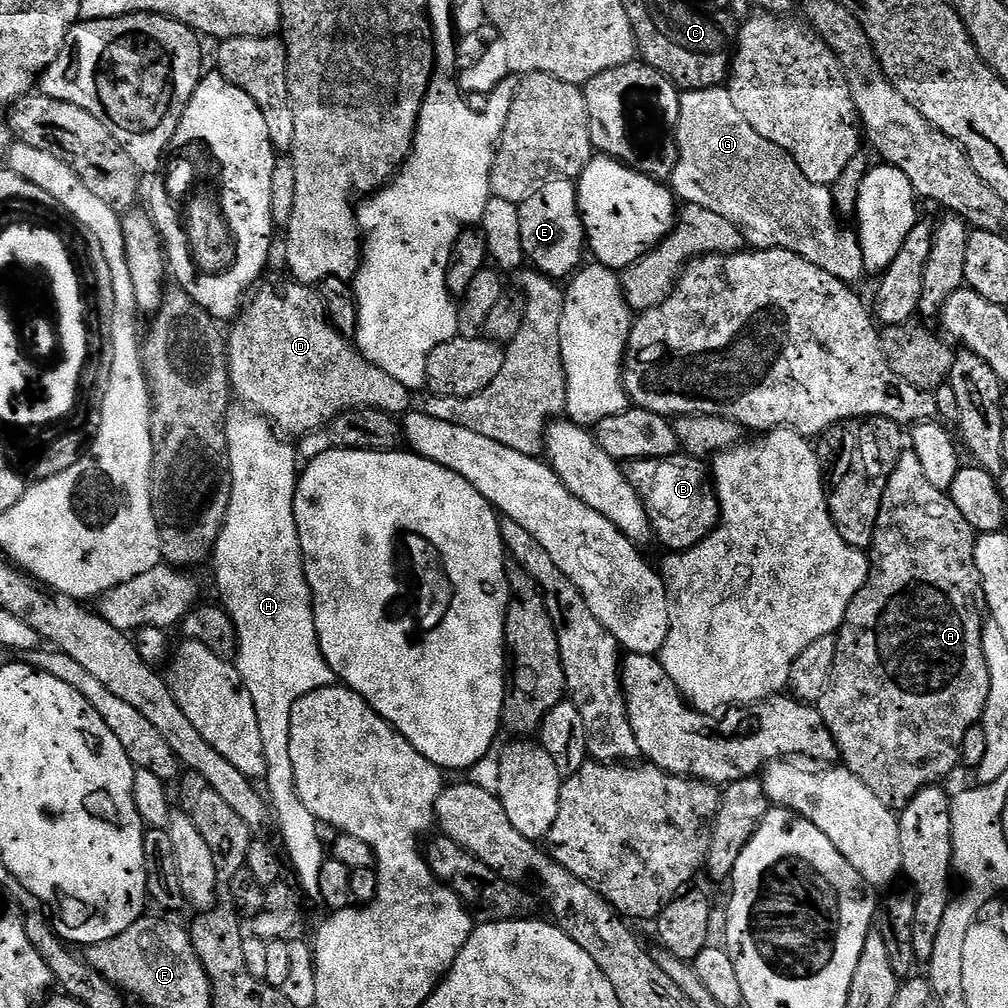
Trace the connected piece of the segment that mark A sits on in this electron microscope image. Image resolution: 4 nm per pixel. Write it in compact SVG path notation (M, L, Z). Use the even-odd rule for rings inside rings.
M905 450L898 458L882 494L882 506L870 549L868 581L860 587L846 610L844 622L836 636L836 657L832 662L832 673L818 702L820 713L834 738L843 767L854 773L870 790L874 790L874 798L878 798L887 808L893 810L903 809L920 789L940 782L944 772L950 771L956 763L961 763L964 739L970 726L981 723L984 718L990 694L990 670L986 666L986 654L982 650L986 601L984 583L976 565L976 537L977 533L970 526L970 522L966 522L958 506L954 506L951 495L945 489L930 486L930 482L926 482L926 473L922 470L922 462L918 462L918 454Z

